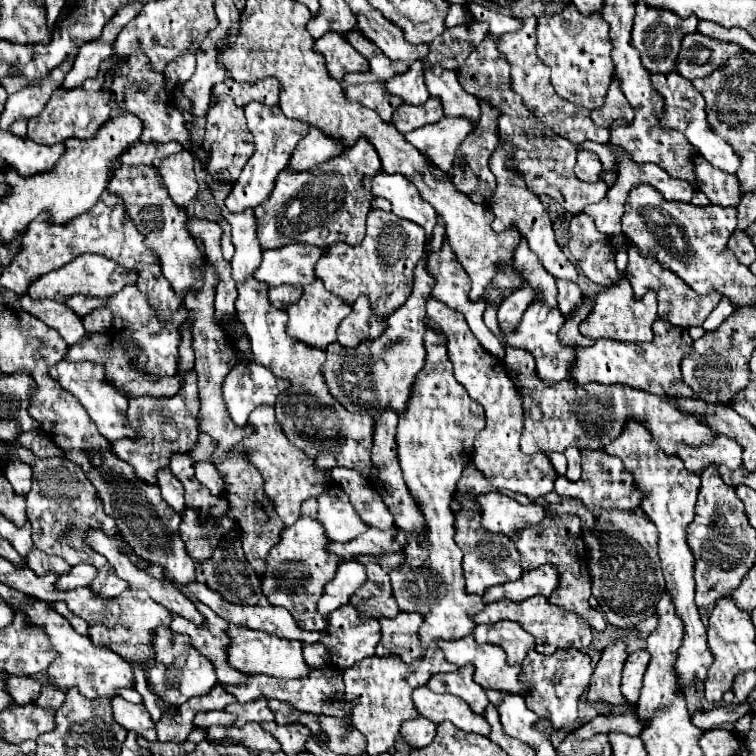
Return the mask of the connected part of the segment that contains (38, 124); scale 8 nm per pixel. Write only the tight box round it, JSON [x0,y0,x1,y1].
[28,58,114,144]

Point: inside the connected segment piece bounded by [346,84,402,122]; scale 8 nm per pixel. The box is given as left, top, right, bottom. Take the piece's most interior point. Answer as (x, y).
(373, 96)

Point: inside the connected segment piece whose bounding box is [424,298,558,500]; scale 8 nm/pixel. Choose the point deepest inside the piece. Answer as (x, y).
(497, 454)

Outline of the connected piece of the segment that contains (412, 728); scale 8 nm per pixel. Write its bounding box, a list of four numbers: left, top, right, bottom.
[400,716,436,748]

